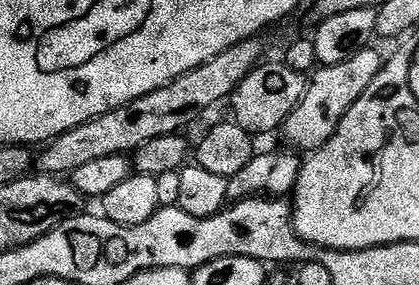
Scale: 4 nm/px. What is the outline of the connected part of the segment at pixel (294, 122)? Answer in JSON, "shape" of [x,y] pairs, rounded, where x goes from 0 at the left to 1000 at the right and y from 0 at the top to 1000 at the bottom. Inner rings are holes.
{"shape":[[[878,161],[842,189],[833,218],[814,218],[804,232],[764,235],[740,270],[718,358],[675,435],[671,463],[673,474],[685,474],[685,491],[695,502],[687,509],[723,540],[757,533],[776,516],[785,484],[795,484],[814,414],[847,368],[852,344],[871,330],[895,263],[914,242],[916,221],[919,196],[912,196],[895,161]]]}

